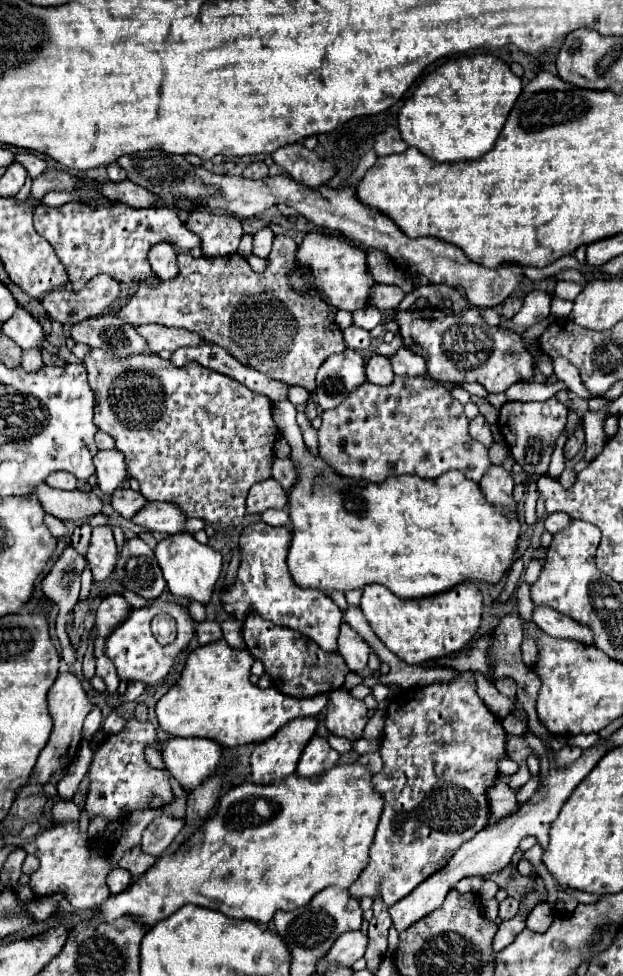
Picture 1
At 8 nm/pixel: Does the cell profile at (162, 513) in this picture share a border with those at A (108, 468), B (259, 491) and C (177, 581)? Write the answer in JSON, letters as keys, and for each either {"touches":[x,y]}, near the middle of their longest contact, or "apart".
{"A":"apart","B":"apart","C":{"touches":[174,533]}}

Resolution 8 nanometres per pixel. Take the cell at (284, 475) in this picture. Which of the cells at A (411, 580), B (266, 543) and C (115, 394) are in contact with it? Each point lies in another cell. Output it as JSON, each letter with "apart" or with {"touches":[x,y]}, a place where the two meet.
{"A":{"touches":[297,473]},"B":"apart","C":{"touches":[271,467]}}

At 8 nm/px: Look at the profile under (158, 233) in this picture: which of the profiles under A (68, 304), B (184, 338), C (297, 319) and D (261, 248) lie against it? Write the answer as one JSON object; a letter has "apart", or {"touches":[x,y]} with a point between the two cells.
{"A":{"touches":[98,275]},"B":"apart","C":{"touches":[146,283]},"D":"apart"}

